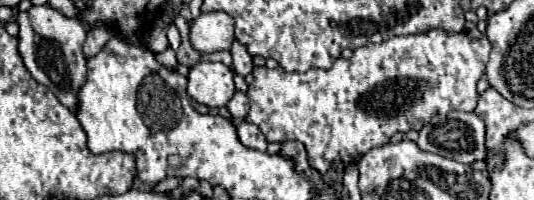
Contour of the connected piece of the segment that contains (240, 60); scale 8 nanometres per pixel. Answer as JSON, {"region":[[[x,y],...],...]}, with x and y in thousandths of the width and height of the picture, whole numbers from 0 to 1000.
{"region":[[[440,200],[440,220],[433,230],[433,280],[436,280],[436,350],[451,380],[470,370],[474,350],[474,300],[466,280],[466,260]]]}

